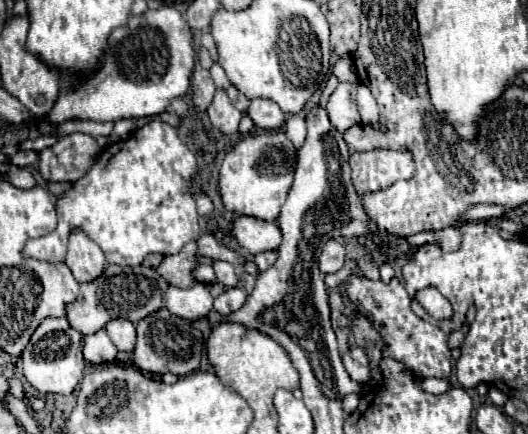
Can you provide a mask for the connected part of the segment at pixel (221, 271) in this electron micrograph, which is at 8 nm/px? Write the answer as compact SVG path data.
M212 261L214 273L216 273L216 283L214 283L214 297L224 291L224 287L236 287L238 285L238 275L232 263L228 261Z

